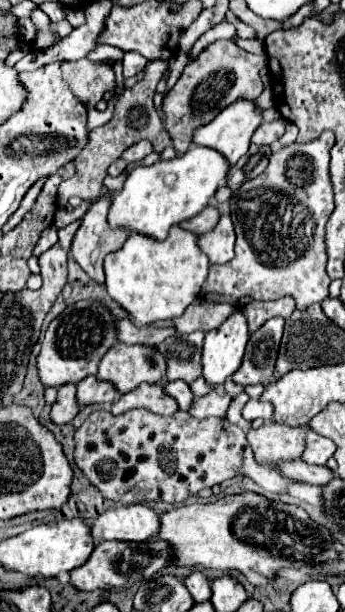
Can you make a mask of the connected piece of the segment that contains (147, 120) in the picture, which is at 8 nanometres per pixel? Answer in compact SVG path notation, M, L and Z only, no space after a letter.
M163 60L150 61L144 68L145 76L142 83L138 83L132 89L126 89L122 97L118 99L114 107L114 117L110 119L110 125L102 125L90 133L90 141L84 147L84 151L74 159L76 173L60 183L58 187L58 205L60 209L66 209L70 197L80 197L84 201L94 201L102 189L104 189L104 177L108 167L122 155L122 151L140 139L148 139L154 145L154 151L164 151L166 147L172 145L170 135L164 129L164 123L160 123L160 115L152 103L152 97L156 93L156 85L162 79L164 71L167 69L167 62Z

